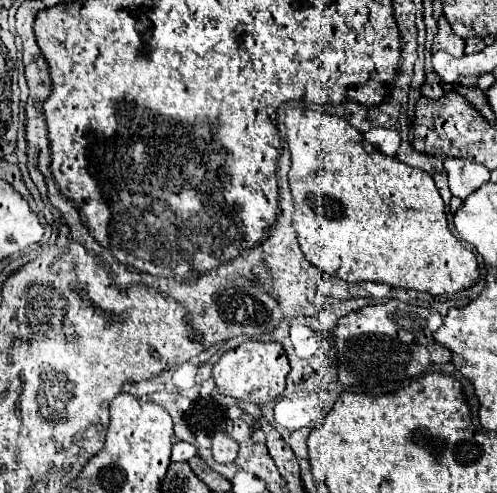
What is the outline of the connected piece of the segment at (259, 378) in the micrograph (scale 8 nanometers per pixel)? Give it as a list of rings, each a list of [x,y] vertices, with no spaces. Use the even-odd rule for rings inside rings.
[[[248,341],[236,349],[226,351],[220,357],[220,361],[214,365],[212,377],[222,395],[234,397],[238,401],[250,401],[256,405],[264,405],[284,393],[288,373],[290,373],[288,357],[284,353],[284,347],[278,341],[268,341],[268,343]]]

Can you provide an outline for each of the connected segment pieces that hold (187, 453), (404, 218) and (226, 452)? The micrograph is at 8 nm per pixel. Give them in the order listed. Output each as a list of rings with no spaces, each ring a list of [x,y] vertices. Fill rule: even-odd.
[[[176,441],[172,445],[172,461],[188,461],[196,455],[196,447],[186,441]]]
[[[288,107],[284,121],[292,159],[288,173],[290,193],[294,199],[292,227],[298,233],[298,245],[308,261],[324,273],[336,275],[348,283],[374,281],[390,287],[426,291],[432,295],[456,293],[472,287],[480,279],[476,255],[448,229],[444,201],[432,175],[426,175],[426,171],[410,167],[396,157],[384,155],[344,117],[314,109]]]
[[[224,431],[216,433],[212,437],[212,455],[218,463],[232,463],[238,457],[240,445]]]

